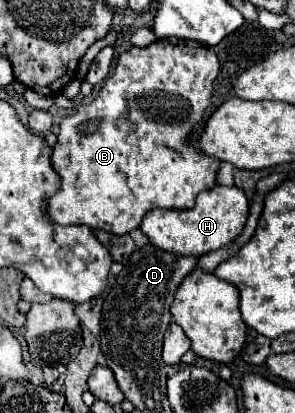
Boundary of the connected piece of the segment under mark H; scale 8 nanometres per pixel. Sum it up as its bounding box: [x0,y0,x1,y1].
[140,184,248,256]

